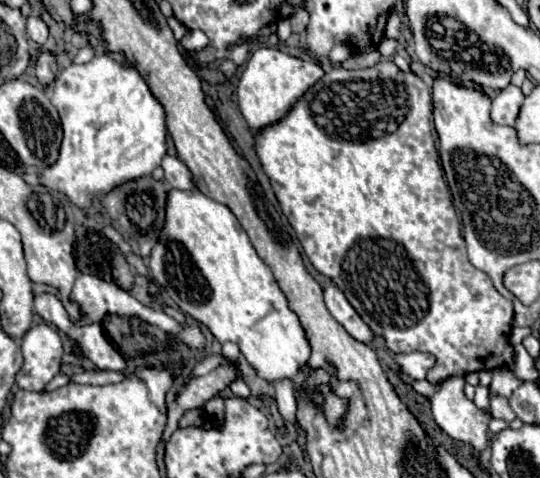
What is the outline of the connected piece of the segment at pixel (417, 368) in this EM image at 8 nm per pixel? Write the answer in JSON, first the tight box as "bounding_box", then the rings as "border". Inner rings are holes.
{"bounding_box":[392,353,434,379],"border":[[[396,353],[392,355],[394,363],[412,379],[424,379],[428,369],[434,365],[434,357],[430,353]]]}

